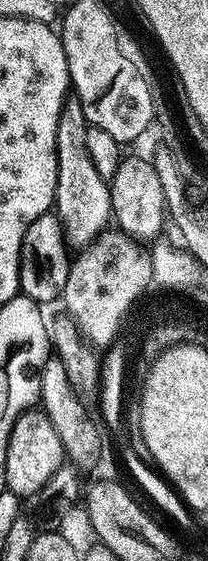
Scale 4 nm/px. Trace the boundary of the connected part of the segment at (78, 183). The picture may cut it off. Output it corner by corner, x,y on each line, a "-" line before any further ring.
76,99
66,100
61,107
59,127
57,128
57,199
55,214
61,221
62,231
70,246
84,247
92,244
107,229
111,221
113,204
109,198
109,182
102,179
99,171
95,171
95,163
91,163
91,155
87,155
87,131
89,122
83,115
83,107

